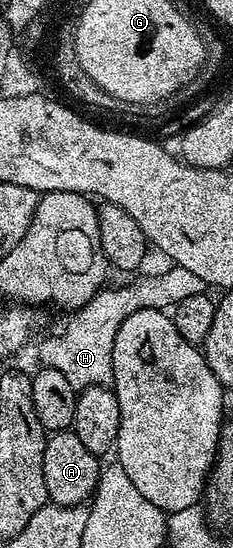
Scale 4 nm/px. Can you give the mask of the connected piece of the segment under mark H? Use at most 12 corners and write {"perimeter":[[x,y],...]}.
{"perimeter":[[183,266],[103,288],[44,340],[39,362],[77,393],[109,386],[116,333],[207,283]]}

